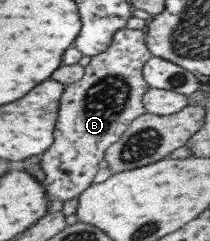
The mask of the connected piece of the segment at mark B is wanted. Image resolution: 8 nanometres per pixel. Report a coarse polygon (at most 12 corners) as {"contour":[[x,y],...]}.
{"contour":[[144,29],[116,30],[64,85],[40,182],[86,190],[146,113]]}

